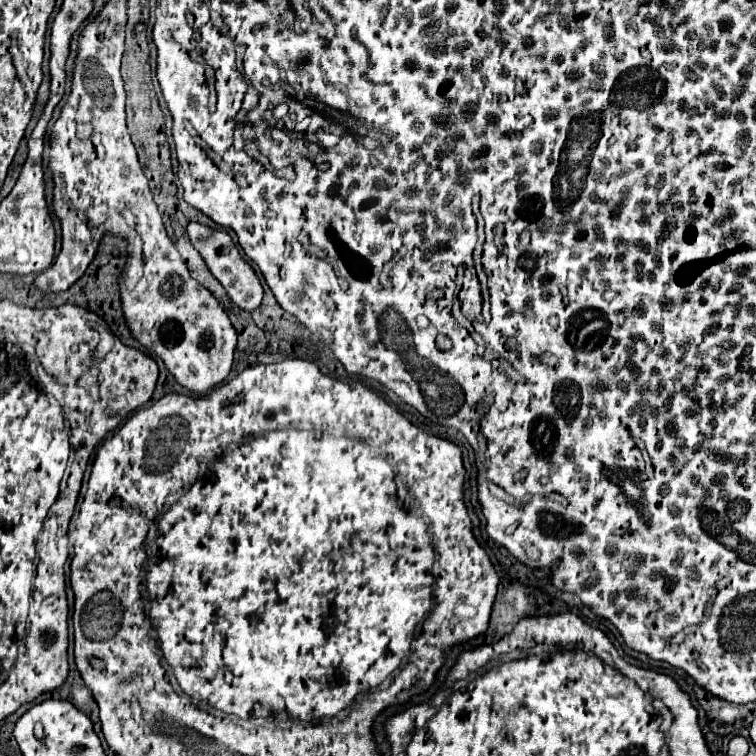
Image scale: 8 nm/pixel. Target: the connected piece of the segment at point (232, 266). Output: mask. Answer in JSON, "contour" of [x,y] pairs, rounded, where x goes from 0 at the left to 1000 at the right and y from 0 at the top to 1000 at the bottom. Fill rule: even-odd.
{"contour":[[[251,294],[249,296],[249,312],[251,312],[251,320],[257,323],[257,328],[267,336],[267,341],[270,341],[272,352],[278,354],[278,360],[283,362],[283,368],[296,378],[296,384],[302,386],[307,399],[315,402],[320,410],[328,410],[328,413],[339,410],[347,399],[347,392],[349,392],[344,368],[333,357],[333,352],[317,339],[315,328],[310,325],[302,307],[296,307],[291,302],[275,302],[275,299],[262,296],[262,294]]]}

